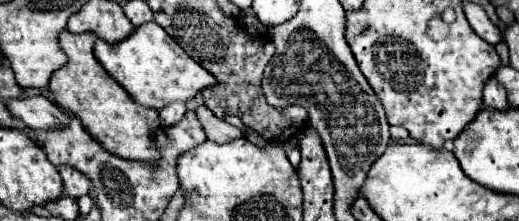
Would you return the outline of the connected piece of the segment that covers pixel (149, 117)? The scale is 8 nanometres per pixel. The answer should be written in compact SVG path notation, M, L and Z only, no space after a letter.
M70 31L60 33L60 47L68 55L68 63L58 69L50 79L50 91L54 93L54 101L58 107L62 107L66 113L72 113L78 117L84 125L84 129L100 141L100 145L120 157L120 159L132 159L132 161L146 161L146 163L158 163L160 153L154 143L154 131L162 127L162 121L158 117L156 109L148 109L138 105L104 69L100 63L96 63L94 57L94 41L92 33L72 35Z

